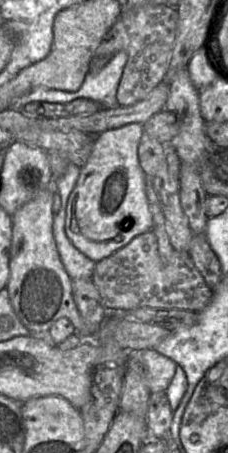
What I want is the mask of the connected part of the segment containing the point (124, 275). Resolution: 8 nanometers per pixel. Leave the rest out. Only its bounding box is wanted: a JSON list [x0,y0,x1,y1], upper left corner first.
[92,231,212,313]

